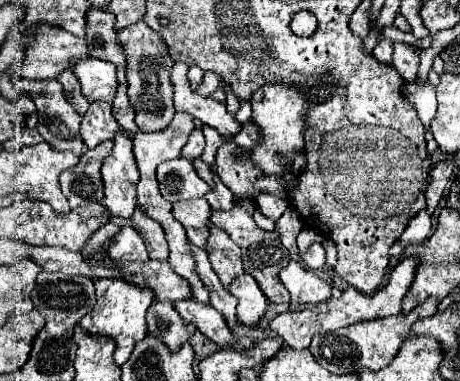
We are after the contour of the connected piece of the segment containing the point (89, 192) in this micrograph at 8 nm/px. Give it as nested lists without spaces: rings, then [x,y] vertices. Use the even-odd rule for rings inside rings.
[[[102,142],[92,150],[86,150],[80,162],[60,174],[60,186],[64,196],[70,202],[70,208],[78,208],[88,202],[100,202],[104,196],[104,182],[102,182],[102,162],[110,156],[114,142]]]

